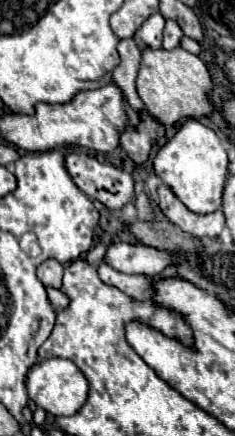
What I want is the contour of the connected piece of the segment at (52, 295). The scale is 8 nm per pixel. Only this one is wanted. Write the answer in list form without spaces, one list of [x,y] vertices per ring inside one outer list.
[[[46,287],[46,291],[48,291],[48,301],[50,301],[50,305],[52,305],[56,311],[60,311],[60,309],[66,309],[66,307],[68,307],[68,297],[66,297],[60,289]]]

